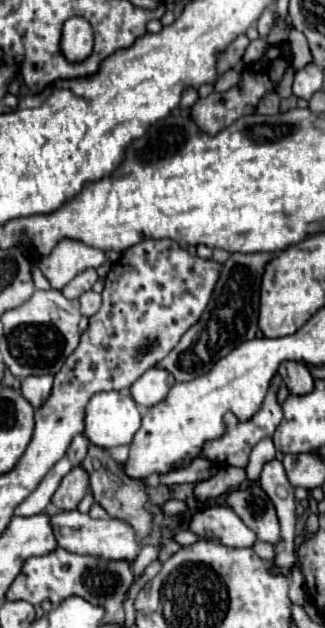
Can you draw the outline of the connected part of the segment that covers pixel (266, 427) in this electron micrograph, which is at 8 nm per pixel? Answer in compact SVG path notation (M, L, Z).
M276 373L274 381L270 381L270 393L266 393L266 401L262 401L262 409L258 409L258 413L254 413L254 417L250 421L234 421L234 417L230 417L230 413L226 413L226 433L222 437L218 437L218 441L210 441L210 445L206 445L206 449L202 449L202 457L206 457L208 461L212 461L216 465L224 465L224 467L228 467L228 465L246 467L252 447L260 439L270 437L282 421L282 407L276 397L278 389L280 389L280 381L282 379Z

